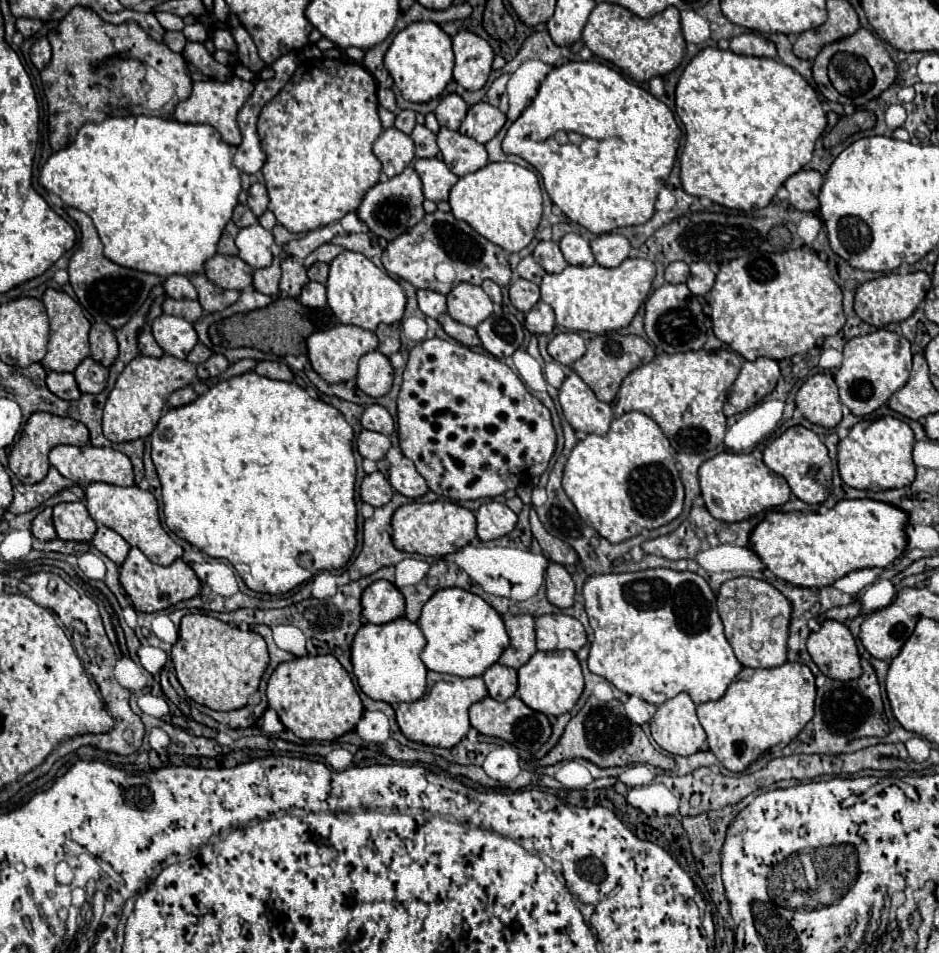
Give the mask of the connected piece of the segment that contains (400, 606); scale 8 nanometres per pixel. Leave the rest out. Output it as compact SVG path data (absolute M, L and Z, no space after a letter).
M377 580L363 590L361 616L371 624L387 624L399 618L405 610L405 598L395 584Z

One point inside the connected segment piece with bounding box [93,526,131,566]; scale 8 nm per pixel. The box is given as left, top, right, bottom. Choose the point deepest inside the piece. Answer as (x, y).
(106, 540)

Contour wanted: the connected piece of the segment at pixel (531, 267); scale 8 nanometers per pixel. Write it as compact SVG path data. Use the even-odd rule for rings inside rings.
M525 256L525 258L519 262L519 266L517 266L517 274L519 274L521 278L529 280L529 282L539 284L541 278L545 276L545 270L535 262L533 256Z

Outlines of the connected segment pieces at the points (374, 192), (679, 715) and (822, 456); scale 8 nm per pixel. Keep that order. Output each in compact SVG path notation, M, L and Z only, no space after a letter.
M407 166L399 176L389 178L387 182L379 182L375 184L363 198L357 214L361 220L365 220L365 224L369 226L369 230L375 236L383 236L385 240L393 240L395 236L403 234L407 228L415 226L423 216L423 192L421 192L421 180L417 176L417 172Z
M681 692L663 702L651 718L651 736L669 754L689 756L705 744L707 736L697 720L695 708L691 696Z
M793 426L785 430L779 438L775 438L765 450L763 450L763 462L779 476L783 476L791 488L791 492L807 502L807 504L821 504L827 500L831 490L831 458L827 454L825 444L821 438L805 428L805 426Z

